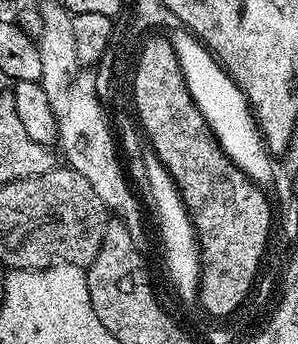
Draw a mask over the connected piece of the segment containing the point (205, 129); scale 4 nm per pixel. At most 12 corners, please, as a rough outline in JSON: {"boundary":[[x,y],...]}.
{"boundary":[[172,43],[136,55],[147,145],[201,250],[199,303],[230,317],[265,261],[272,206],[226,156]]}

